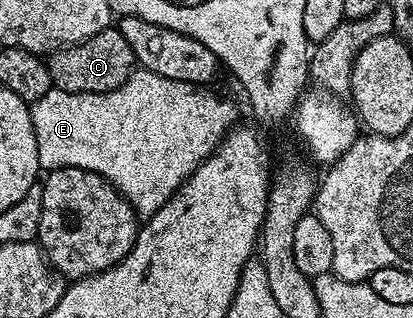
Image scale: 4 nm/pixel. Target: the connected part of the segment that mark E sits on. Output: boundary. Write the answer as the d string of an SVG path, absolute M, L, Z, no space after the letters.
M141 66L135 67L134 73L116 90L97 92L96 94L68 94L68 90L60 90L51 86L48 94L44 94L44 98L40 98L36 103L30 105L32 126L36 130L36 154L38 155L39 169L79 168L100 174L133 206L139 217L149 218L174 197L174 193L177 192L181 184L184 184L186 179L222 145L229 132L239 123L237 106L232 101L225 100L224 97L217 96L214 92L209 92L210 90L209 87L200 84L180 82L176 78L164 78L160 74Z

